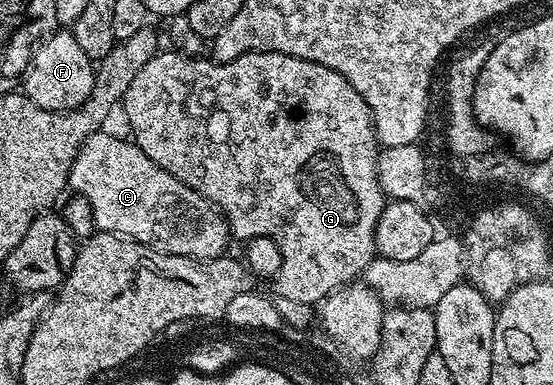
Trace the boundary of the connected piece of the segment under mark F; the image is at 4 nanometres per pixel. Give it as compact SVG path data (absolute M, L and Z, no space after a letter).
M58 29L41 40L23 76L23 93L48 111L76 111L93 91L95 63L79 49L72 30Z

